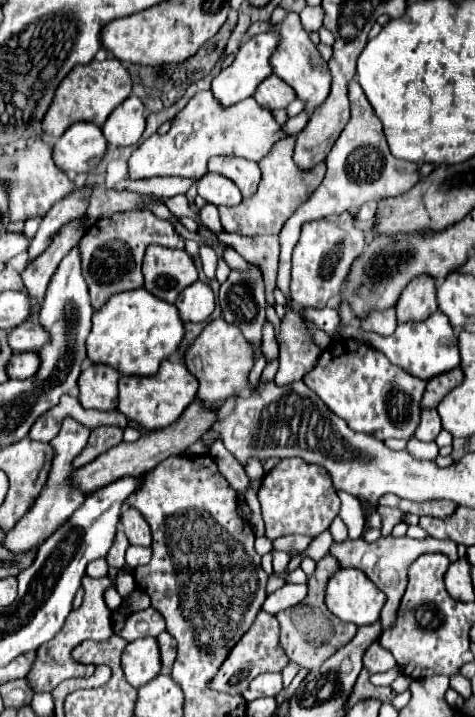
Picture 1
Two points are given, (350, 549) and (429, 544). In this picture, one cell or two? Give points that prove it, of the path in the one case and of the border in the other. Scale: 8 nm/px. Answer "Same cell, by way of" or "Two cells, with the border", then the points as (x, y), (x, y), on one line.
Same cell, by way of (374, 550)

